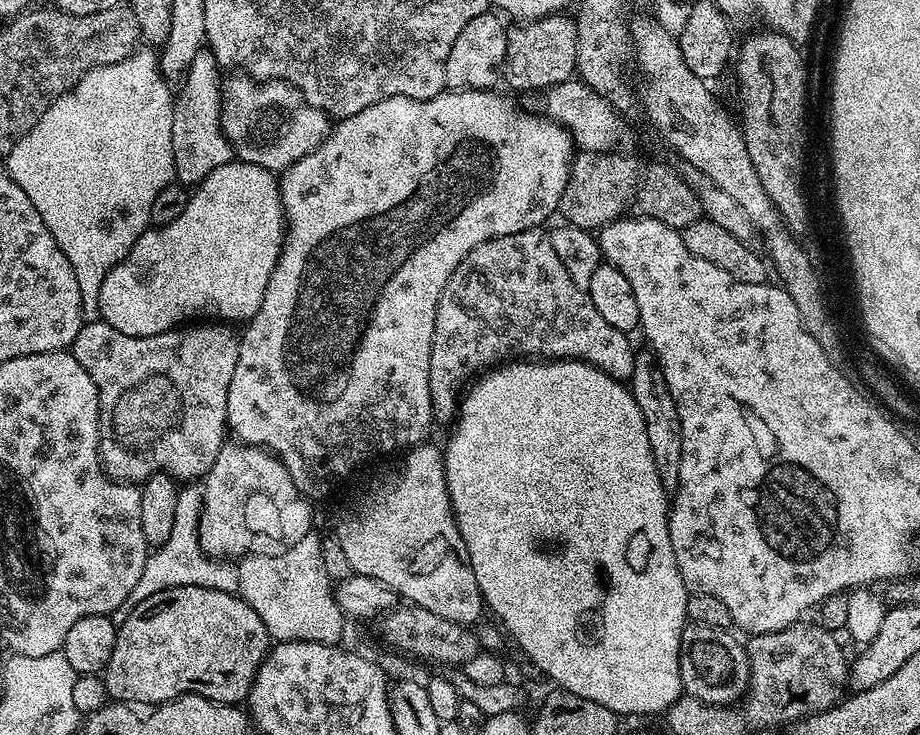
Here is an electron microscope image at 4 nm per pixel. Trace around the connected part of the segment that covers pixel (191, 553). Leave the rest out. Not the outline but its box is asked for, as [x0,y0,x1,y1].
[109,482,239,627]

